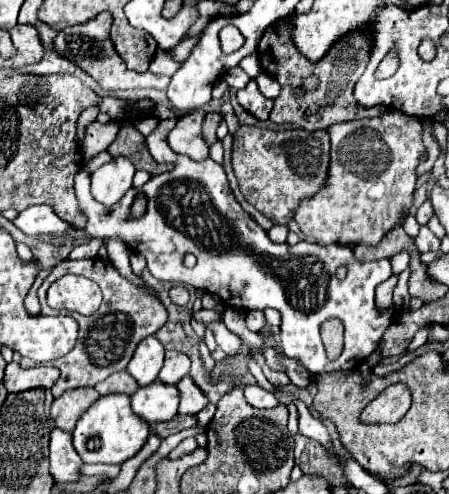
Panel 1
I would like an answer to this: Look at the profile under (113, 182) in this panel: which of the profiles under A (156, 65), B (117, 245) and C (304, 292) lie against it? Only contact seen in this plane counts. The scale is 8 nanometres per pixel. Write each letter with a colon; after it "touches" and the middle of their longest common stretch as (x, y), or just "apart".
A: apart
B: apart
C: touches (101, 202)

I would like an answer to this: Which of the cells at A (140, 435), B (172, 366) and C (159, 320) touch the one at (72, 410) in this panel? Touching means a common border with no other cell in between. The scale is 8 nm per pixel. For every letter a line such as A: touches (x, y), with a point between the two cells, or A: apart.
A: touches (83, 412)
B: apart
C: touches (73, 388)

